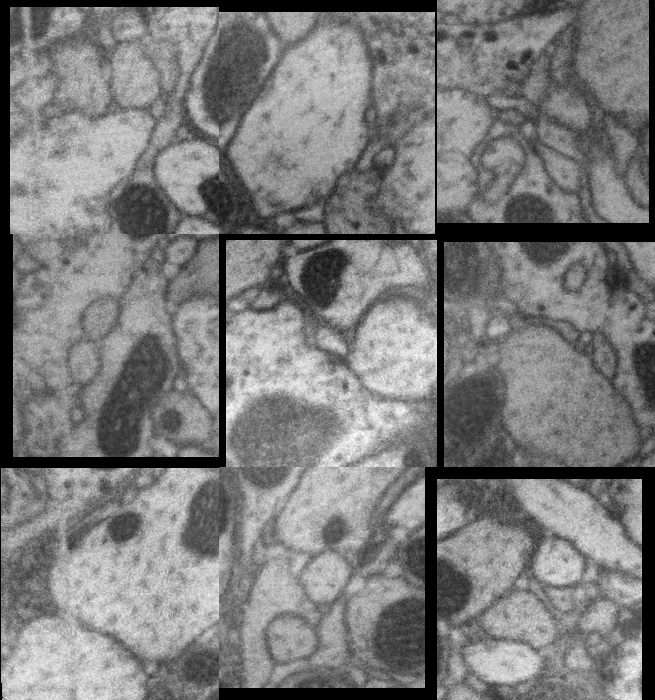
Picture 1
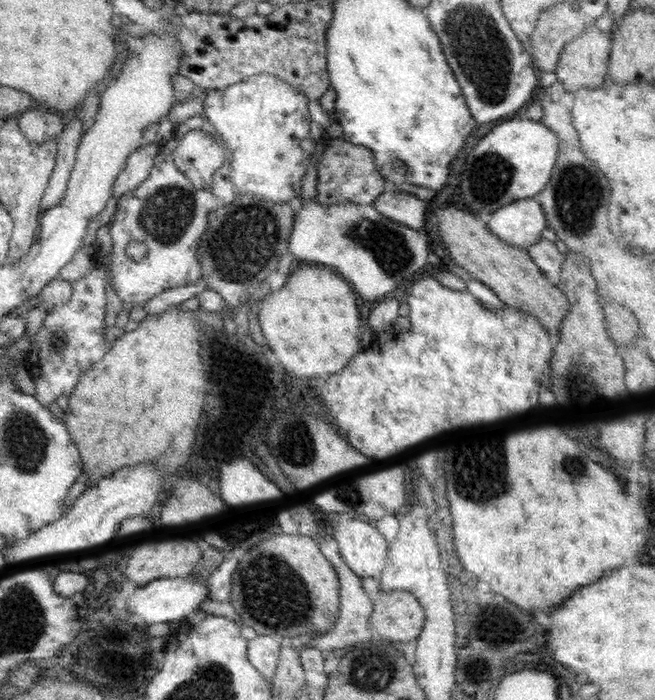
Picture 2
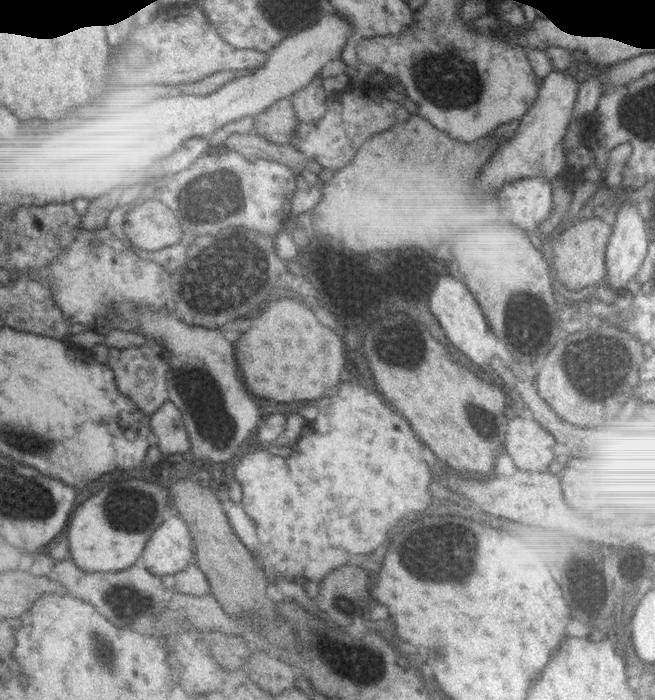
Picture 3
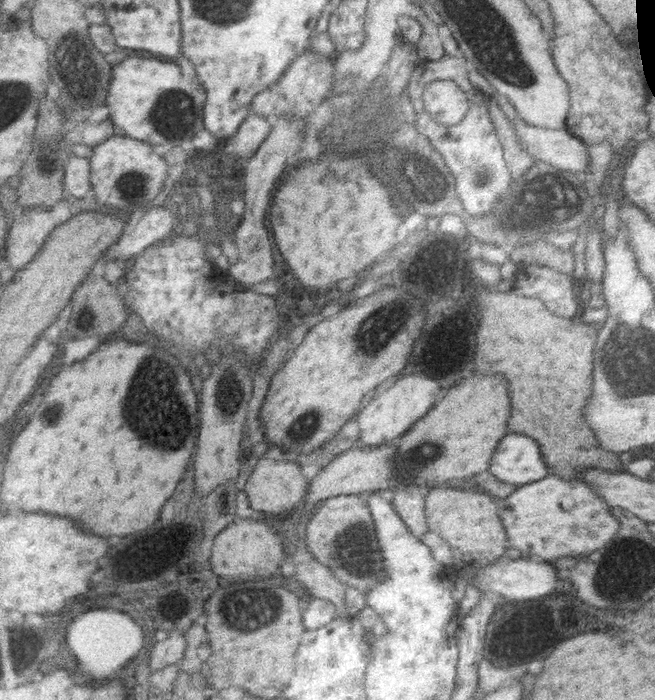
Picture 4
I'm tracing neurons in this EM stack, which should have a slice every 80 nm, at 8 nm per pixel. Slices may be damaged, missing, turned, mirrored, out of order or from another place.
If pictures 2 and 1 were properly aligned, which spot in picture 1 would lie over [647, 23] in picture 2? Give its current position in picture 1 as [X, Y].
[69, 48]

